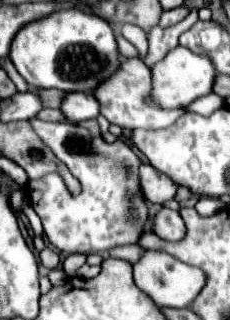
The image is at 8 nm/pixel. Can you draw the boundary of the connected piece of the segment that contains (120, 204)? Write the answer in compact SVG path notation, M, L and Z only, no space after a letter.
M33 117L31 121L33 131L39 135L39 139L57 155L59 161L63 161L69 171L79 179L81 183L81 195L73 197L67 187L65 181L61 179L61 175L53 173L53 175L45 175L41 179L29 179L25 185L27 191L27 201L29 205L35 209L35 213L41 217L43 223L43 231L47 235L47 239L51 241L53 247L57 247L59 251L65 253L109 253L113 247L119 245L135 245L141 239L141 233L145 233L147 229L147 221L149 221L149 209L139 185L139 157L131 151L131 147L117 139L115 143L105 143L105 139L101 135L91 135L85 127L75 125L75 123L47 123L41 121L37 117Z

